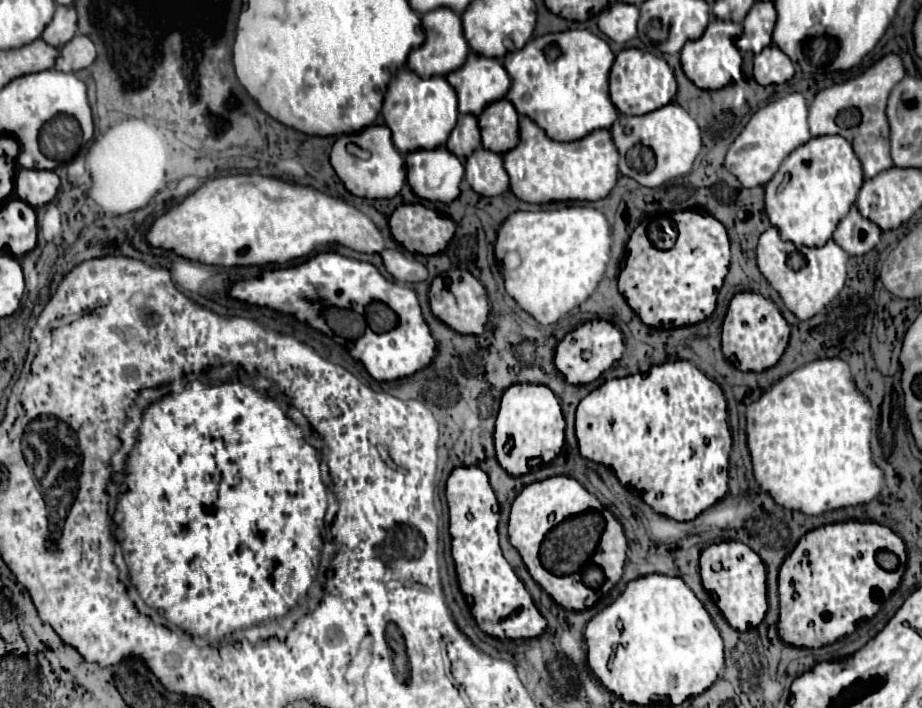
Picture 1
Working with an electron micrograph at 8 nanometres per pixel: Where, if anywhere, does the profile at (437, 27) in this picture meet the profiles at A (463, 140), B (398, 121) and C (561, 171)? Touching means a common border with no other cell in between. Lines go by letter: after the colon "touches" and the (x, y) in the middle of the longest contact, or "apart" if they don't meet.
A: apart
B: touches (423, 77)
C: apart

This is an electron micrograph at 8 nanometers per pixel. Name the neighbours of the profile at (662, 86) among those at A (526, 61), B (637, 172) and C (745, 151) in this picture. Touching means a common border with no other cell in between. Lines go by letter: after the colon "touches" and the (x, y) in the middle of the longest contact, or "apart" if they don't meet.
A: touches (608, 87)
B: touches (646, 113)
C: apart

